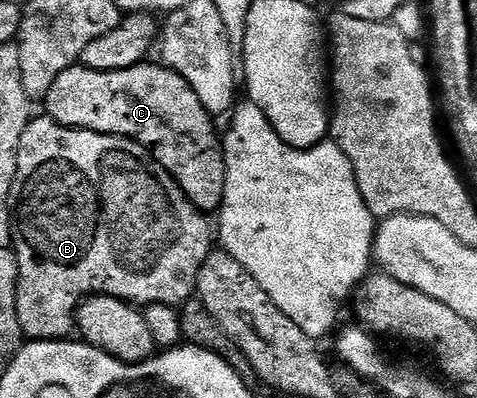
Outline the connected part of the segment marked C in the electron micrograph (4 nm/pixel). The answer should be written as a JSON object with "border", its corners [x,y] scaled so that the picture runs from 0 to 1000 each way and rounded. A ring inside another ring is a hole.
{"border":[[[296,156],[229,181],[189,176],[174,166],[134,173],[90,244],[90,279],[132,322],[178,322],[205,337],[260,342],[266,352],[289,357],[369,450],[390,497],[398,497],[417,533],[459,535],[474,482],[474,407],[465,342],[451,327],[447,289],[432,276],[432,266],[423,266],[415,236],[407,236],[407,216],[398,216],[382,186],[335,156],[310,158]]]}

